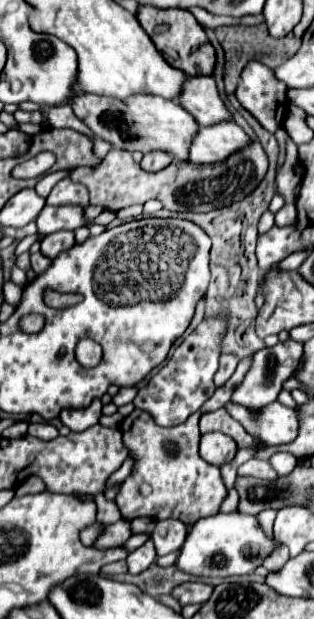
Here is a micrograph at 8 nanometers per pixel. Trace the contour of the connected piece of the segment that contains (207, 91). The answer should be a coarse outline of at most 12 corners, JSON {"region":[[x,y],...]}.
{"region":[[211,76],[187,78],[179,102],[199,126],[233,120]]}

